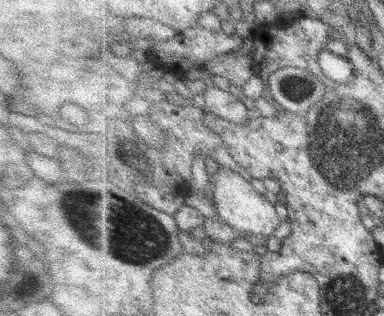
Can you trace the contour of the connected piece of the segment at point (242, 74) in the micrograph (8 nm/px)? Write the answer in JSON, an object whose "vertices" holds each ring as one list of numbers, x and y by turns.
{"vertices":[[228,53,209,62,206,68,214,75,226,77,233,84,234,90,242,89,243,92,248,82,257,74,252,55]]}

